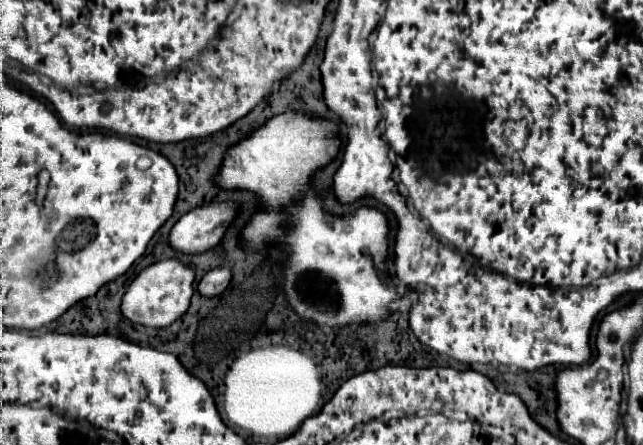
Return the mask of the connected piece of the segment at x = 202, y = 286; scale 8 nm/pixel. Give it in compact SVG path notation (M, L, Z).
M216 267L202 277L202 281L198 283L198 293L202 297L216 297L228 287L230 279L232 279L232 273L228 267Z

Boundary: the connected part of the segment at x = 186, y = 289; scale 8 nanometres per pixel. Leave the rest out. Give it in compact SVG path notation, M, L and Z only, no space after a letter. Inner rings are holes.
M166 259L158 261L150 267L146 267L128 287L120 311L124 317L128 317L132 323L144 325L144 327L168 327L174 323L178 317L182 317L190 305L192 297L192 283L194 283L194 269L176 261L176 259Z

